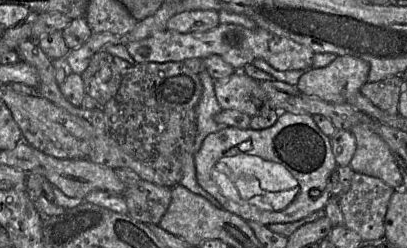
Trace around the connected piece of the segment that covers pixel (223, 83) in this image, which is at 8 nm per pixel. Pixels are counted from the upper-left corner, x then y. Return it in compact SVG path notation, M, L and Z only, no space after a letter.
M242 71L214 81L214 92L223 110L238 110L250 117L273 110L260 81Z

